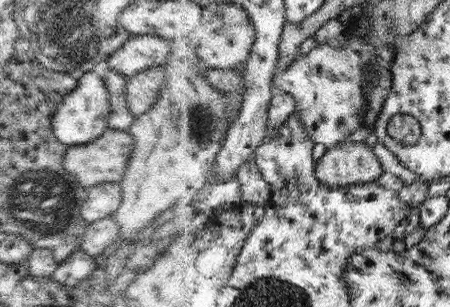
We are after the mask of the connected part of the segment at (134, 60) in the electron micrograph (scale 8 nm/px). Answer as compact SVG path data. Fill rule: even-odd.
M154 35L130 36L106 61L104 65L128 78L149 67L162 65L170 55L171 43L168 39Z

